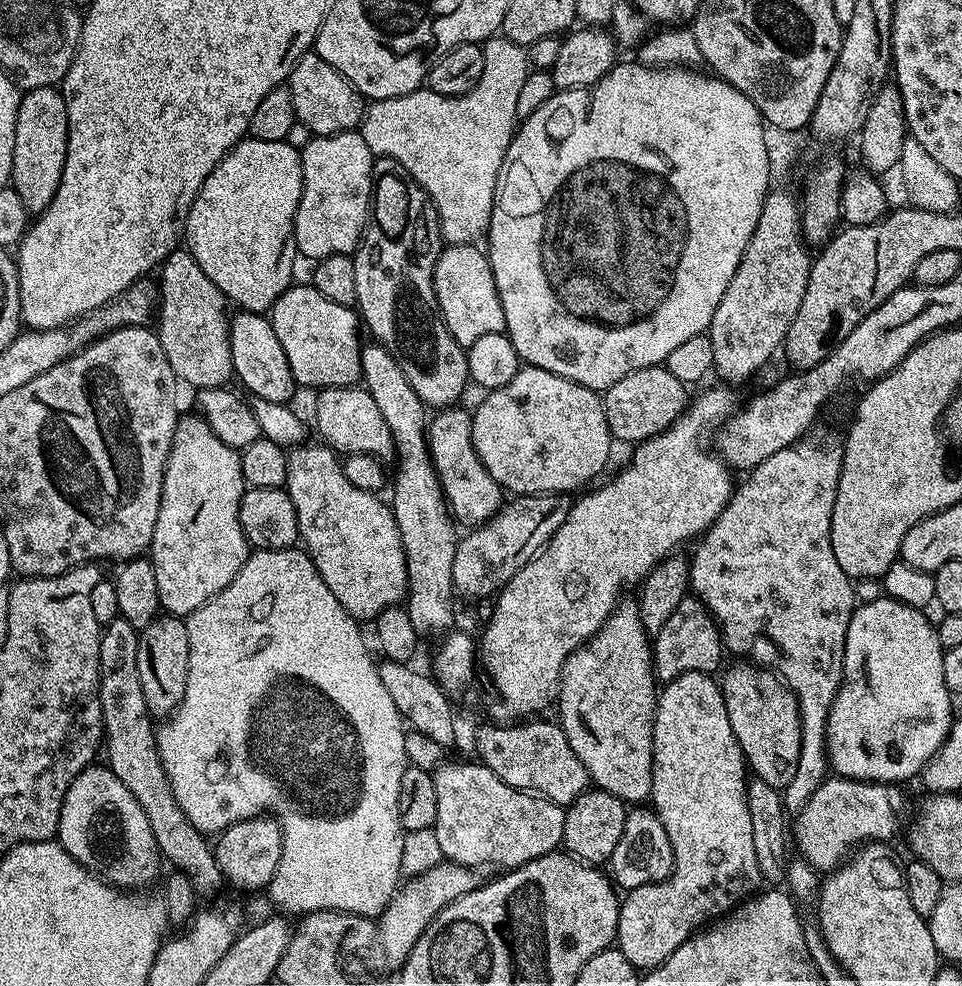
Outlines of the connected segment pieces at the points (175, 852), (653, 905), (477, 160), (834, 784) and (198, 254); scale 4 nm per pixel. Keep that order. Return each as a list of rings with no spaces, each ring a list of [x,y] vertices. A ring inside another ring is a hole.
[[[120,617],[105,625],[101,631],[99,696],[103,708],[106,764],[122,781],[122,786],[126,786],[126,790],[138,798],[138,806],[146,810],[146,818],[154,830],[161,857],[165,861],[172,860],[171,867],[190,878],[190,886],[194,886],[197,897],[212,896],[226,881],[216,861],[213,845],[204,841],[207,840],[205,833],[197,830],[178,806],[172,783],[162,766],[157,750],[156,728],[138,677],[138,642],[139,631]]]
[[[687,672],[667,681],[658,692],[650,804],[662,826],[666,826],[666,838],[670,838],[674,850],[674,866],[662,882],[627,889],[620,900],[615,943],[637,970],[651,970],[666,963],[682,942],[744,903],[762,884],[754,854],[750,806],[746,806],[750,769],[730,726],[730,714],[726,714],[725,689],[712,679],[706,672]]]
[[[503,34],[489,36],[483,41],[484,65],[482,78],[466,94],[443,96],[427,86],[398,98],[373,100],[367,105],[360,121],[359,134],[370,146],[373,157],[398,162],[418,182],[418,186],[436,207],[440,223],[440,239],[445,245],[476,244],[487,233],[496,197],[496,183],[506,150],[518,127],[518,90],[526,82],[530,61],[525,45],[516,44]]]
[[[838,775],[825,778],[818,790],[814,790],[810,802],[806,802],[806,806],[795,813],[795,851],[797,848],[800,851],[797,853],[809,866],[815,868],[817,873],[827,874],[839,868],[857,846],[864,846],[869,842],[891,841],[891,836],[900,828],[900,815],[904,812],[904,796],[900,790],[895,784],[874,784],[871,780],[848,780]]]
[[[242,139],[221,158],[218,166],[214,166],[214,170],[210,170],[206,182],[202,182],[202,186],[190,206],[188,220],[184,224],[183,234],[188,253],[198,262],[198,266],[202,266],[202,271],[206,273],[206,278],[210,278],[210,282],[214,282],[214,286],[218,286],[218,290],[222,290],[222,294],[237,309],[246,312],[267,313],[271,309],[272,303],[293,283],[292,267],[295,266],[296,260],[298,261],[294,226],[296,225],[298,202],[302,198],[302,158],[300,154],[301,149],[290,146],[287,140]]]

